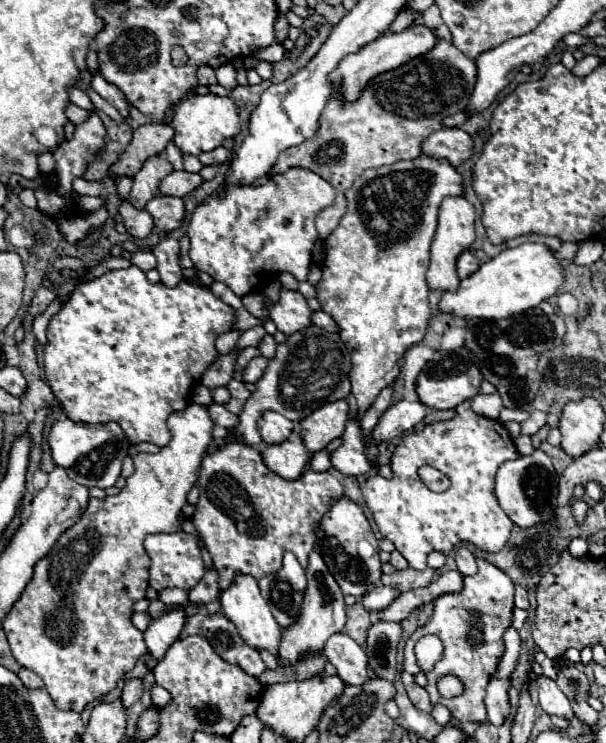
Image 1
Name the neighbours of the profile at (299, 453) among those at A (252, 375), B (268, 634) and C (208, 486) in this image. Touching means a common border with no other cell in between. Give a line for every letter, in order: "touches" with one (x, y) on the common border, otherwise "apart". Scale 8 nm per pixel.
A: apart
B: apart
C: touches (276, 472)

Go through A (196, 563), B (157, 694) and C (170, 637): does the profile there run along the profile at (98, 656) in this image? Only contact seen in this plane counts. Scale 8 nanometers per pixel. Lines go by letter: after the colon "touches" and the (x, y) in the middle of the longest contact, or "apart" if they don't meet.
A: touches (146, 553)
B: apart
C: touches (145, 643)

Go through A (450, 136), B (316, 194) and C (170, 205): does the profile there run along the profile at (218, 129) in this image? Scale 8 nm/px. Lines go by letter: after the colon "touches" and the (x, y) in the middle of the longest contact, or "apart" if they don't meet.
A: apart
B: apart
C: apart

